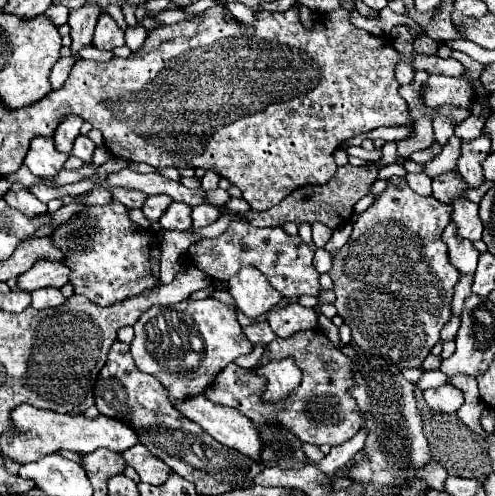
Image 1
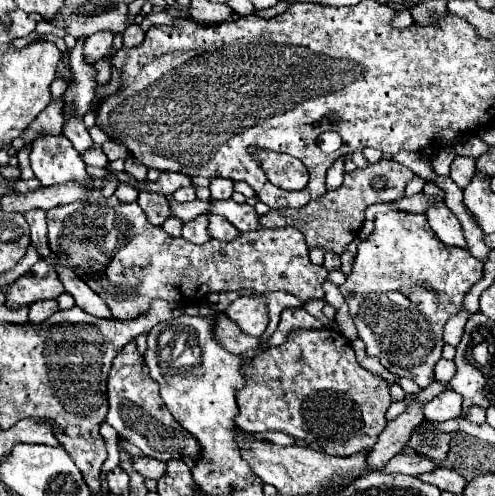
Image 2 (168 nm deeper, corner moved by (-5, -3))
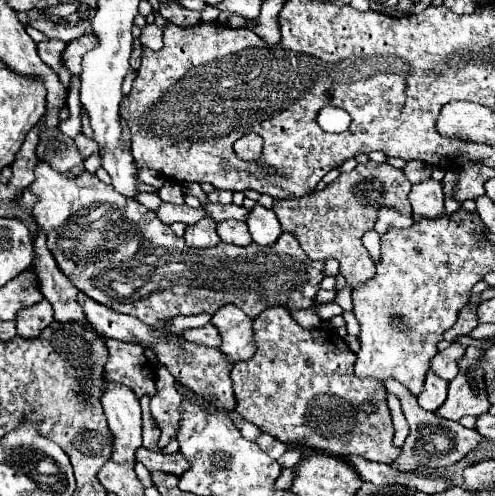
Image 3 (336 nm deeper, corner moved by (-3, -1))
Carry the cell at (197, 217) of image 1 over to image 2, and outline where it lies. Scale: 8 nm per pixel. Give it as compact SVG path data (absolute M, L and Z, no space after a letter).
M211 214L209 216L209 234L221 242L231 242L231 240L235 240L235 236L239 232L235 230L235 226L231 222L223 220L223 216Z

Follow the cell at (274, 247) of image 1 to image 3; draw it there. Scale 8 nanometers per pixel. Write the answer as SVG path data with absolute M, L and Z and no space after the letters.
M39 160L35 166L35 182L29 190L39 196L37 206L33 206L33 218L47 232L47 246L55 256L57 266L65 276L69 276L77 290L95 302L119 310L121 314L141 318L141 322L149 326L157 326L157 320L173 318L177 314L215 314L215 310L227 302L235 302L251 318L257 318L261 310L273 304L289 302L293 308L307 308L313 304L323 280L323 262L305 256L295 234L291 232L283 232L271 246L259 246L255 242L249 246L235 246L221 242L213 248L195 250L189 248L183 238L175 236L173 230L155 216L155 212L119 194L113 186L103 184L87 170L81 174L63 174L49 162Z

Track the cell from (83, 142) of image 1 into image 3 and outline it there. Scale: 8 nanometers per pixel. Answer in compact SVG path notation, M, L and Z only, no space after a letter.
M45 40L45 42L39 42L39 44L37 44L37 52L39 52L39 58L41 58L49 68L53 68L53 70L57 72L61 84L63 84L65 88L69 88L73 74L71 74L71 72L65 68L65 64L63 64L65 46L67 46L67 44L61 42L61 40Z

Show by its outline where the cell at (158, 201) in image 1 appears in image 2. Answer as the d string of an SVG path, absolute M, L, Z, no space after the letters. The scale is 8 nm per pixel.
M171 200L171 210L173 210L173 216L181 218L183 222L189 222L189 220L195 220L197 216L201 214L211 214L209 212L211 208L211 202L201 202L201 200L193 200L193 202L175 202Z

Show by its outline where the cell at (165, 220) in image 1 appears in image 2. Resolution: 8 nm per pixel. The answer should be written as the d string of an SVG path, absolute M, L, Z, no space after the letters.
M199 216L191 222L185 222L181 236L187 238L193 244L205 244L205 240L209 240L209 232L207 232L207 224L209 224L209 216Z

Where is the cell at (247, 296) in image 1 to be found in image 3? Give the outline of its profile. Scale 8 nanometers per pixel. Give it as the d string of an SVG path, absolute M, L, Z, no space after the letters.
M235 304L221 306L213 318L211 324L221 330L221 350L229 356L231 362L249 360L256 351L255 330L253 330L253 318L249 318L241 308Z

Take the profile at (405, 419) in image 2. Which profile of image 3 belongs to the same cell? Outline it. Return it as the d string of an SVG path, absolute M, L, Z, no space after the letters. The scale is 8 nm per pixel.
M457 344L449 346L449 348L443 350L443 352L437 352L437 354L433 356L433 360L431 360L429 372L437 374L437 376L443 378L443 380L455 378L455 374L457 374L457 360L461 358L463 352L465 352L465 348L463 348L463 346L457 346Z

